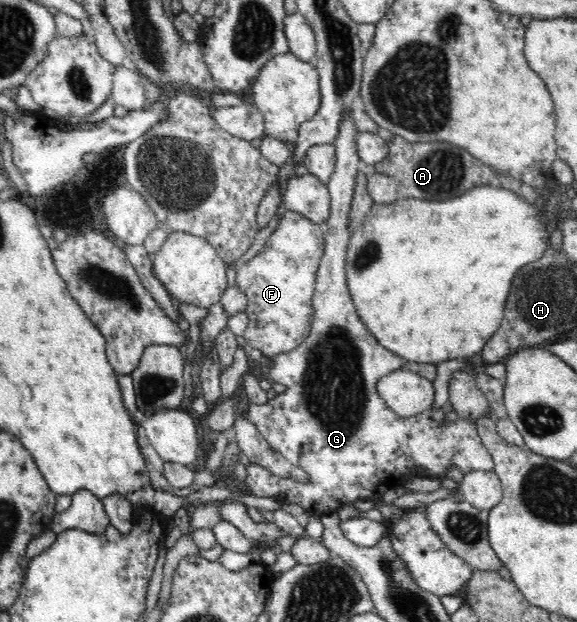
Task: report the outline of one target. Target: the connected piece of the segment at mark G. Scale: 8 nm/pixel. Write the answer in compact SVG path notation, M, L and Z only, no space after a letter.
M346 110L342 114L339 132L333 143L336 154L335 169L327 184L331 199L330 215L324 222L324 256L317 272L312 306L314 308L312 328L306 340L302 341L296 349L270 357L267 373L269 381L281 383L288 389L266 404L245 404L248 406L245 413L247 418L254 423L270 447L305 473L306 479L296 480L296 478L269 475L264 473L257 463L251 463L246 467L248 477L245 479L245 484L235 475L232 477L234 490L248 493L243 489L250 489L251 493L258 497L274 497L282 503L296 503L309 514L316 516L338 512L358 499L373 501L376 504L378 495L388 491L391 485L404 484L417 473L442 477L452 465L459 467L464 473L494 472L494 460L486 446L482 444L473 423L460 417L455 422L446 423L442 409L433 407L427 413L414 417L400 417L392 408L388 408L377 393L378 379L382 375L388 375L390 371L400 369L403 357L391 353L380 345L372 333L369 333L356 312L348 288L345 268L351 233L349 213L354 185L356 185L356 173L359 171L358 165L361 160L356 149L356 133L359 131L352 118L352 110Z

